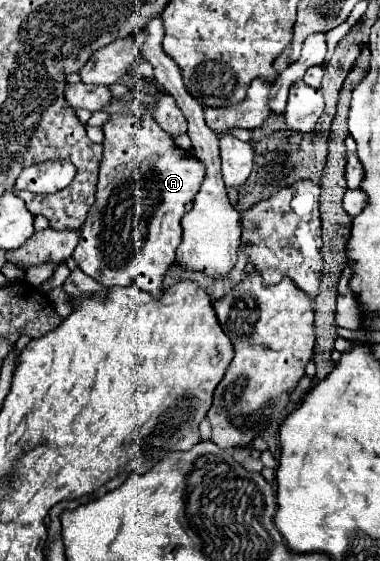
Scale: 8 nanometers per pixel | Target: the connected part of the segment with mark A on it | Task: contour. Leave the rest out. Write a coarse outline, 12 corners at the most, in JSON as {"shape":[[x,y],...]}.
{"shape":[[152,108],[112,114],[72,254],[162,294],[206,166]]}

